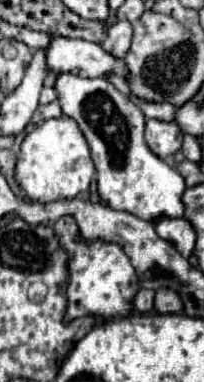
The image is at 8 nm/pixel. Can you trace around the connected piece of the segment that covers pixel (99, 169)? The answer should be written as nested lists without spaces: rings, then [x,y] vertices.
[[[60,73],[56,79],[58,101],[64,115],[72,117],[86,137],[98,177],[98,195],[114,211],[128,211],[144,221],[160,217],[176,219],[184,215],[182,175],[166,161],[156,157],[144,141],[146,117],[126,95],[116,91],[106,79],[80,79]]]

